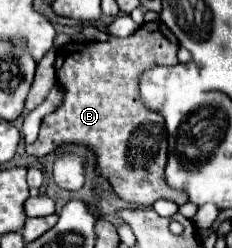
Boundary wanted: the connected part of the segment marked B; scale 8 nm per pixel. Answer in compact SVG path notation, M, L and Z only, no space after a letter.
M148 22L148 24L142 24L142 28L138 28L128 38L112 36L106 42L92 42L92 44L70 42L66 46L60 46L56 50L56 76L66 92L64 104L42 120L38 140L34 144L26 146L26 152L32 156L46 156L60 144L68 144L68 142L86 144L96 152L98 174L100 176L104 174L104 178L112 184L114 192L120 198L124 198L126 202L132 202L138 206L152 206L156 200L166 198L166 200L176 202L178 206L186 204L188 194L184 190L170 188L164 178L164 168L168 162L168 134L166 134L164 118L144 106L144 102L140 98L140 90L138 90L140 76L148 68L178 64L176 36L168 28L166 30L164 28L166 26L162 22Z

